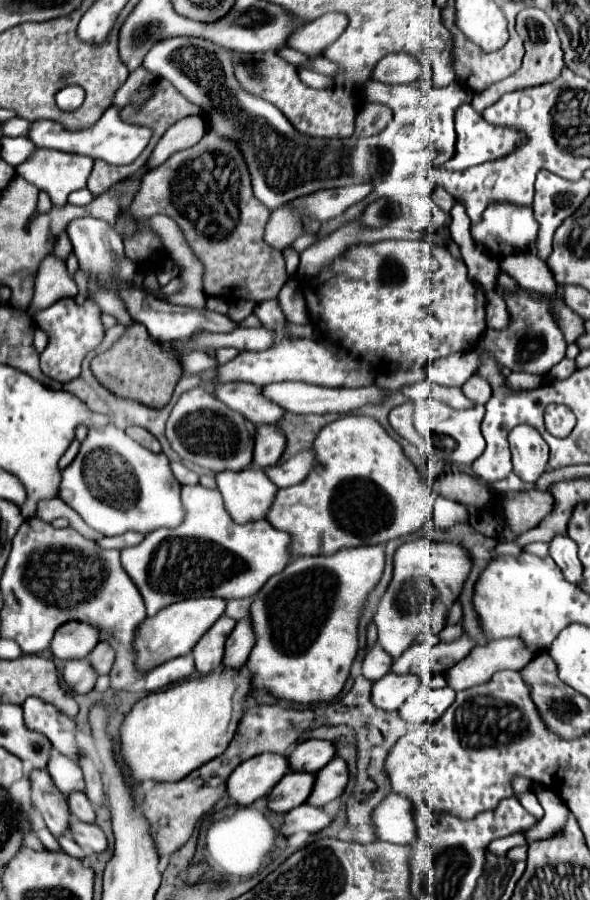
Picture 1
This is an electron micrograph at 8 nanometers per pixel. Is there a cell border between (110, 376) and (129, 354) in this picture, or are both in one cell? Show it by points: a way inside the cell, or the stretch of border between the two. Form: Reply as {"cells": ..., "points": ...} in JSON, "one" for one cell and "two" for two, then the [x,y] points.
{"cells":"one","points":[[117,364]]}

